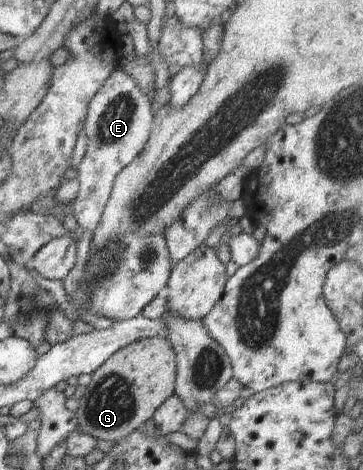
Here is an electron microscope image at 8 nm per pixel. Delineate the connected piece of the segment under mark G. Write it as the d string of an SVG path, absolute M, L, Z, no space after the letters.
M151 337L119 349L92 374L91 382L85 386L86 391L74 412L80 430L96 440L116 442L133 431L150 425L155 411L174 394L176 370L176 354L169 339Z

